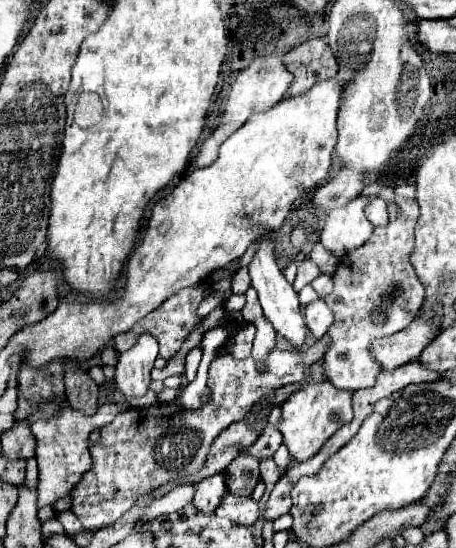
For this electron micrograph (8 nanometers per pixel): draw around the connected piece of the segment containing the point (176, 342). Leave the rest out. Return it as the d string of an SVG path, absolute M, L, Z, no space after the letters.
M201 282L193 288L183 288L179 292L175 292L173 296L169 296L157 310L153 310L149 316L145 316L143 320L139 320L129 332L123 332L121 336L117 336L117 340L113 340L117 352L125 352L127 348L131 348L135 344L135 340L141 336L141 334L151 334L157 338L159 342L159 356L165 358L165 360L171 360L179 354L183 342L187 340L187 336L195 330L195 326L201 326L203 322L203 316L197 314L197 306L213 294L213 282Z

